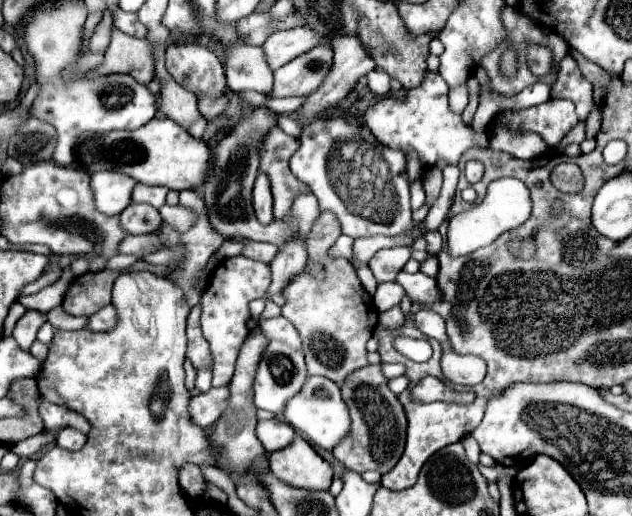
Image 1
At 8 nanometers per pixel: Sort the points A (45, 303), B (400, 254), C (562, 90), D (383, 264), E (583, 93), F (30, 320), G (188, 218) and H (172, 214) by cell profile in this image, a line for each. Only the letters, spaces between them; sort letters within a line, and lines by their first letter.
A
B D
C E
F
G H

